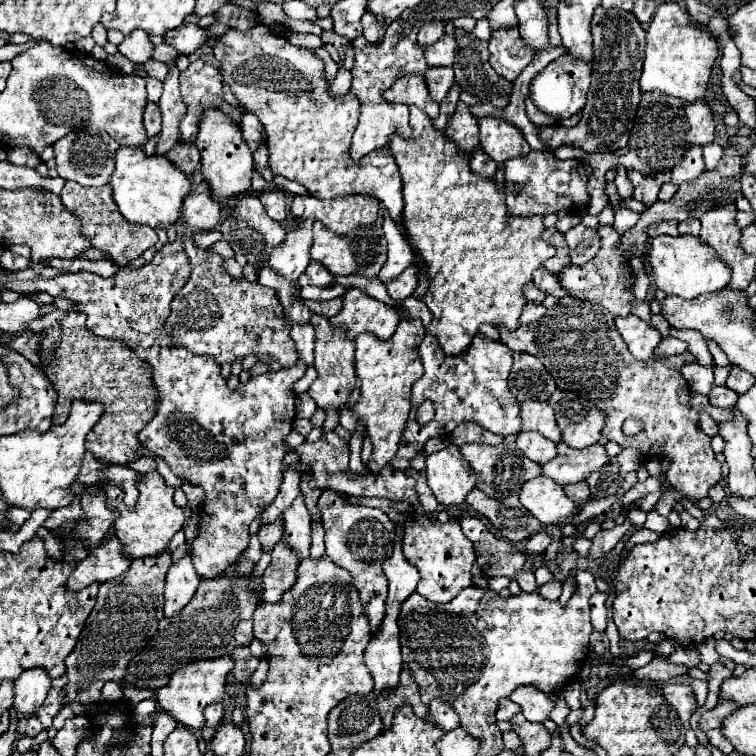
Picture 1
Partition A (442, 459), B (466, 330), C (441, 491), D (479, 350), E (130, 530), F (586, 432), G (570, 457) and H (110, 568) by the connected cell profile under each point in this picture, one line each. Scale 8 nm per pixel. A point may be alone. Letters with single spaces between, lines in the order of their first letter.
A C
B
D
E
F
G
H

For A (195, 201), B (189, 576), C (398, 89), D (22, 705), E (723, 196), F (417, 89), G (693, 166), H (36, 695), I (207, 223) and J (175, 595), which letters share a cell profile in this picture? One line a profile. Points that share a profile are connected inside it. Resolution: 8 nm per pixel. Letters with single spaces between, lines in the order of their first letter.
A I
B J
C F
D H
E
G

